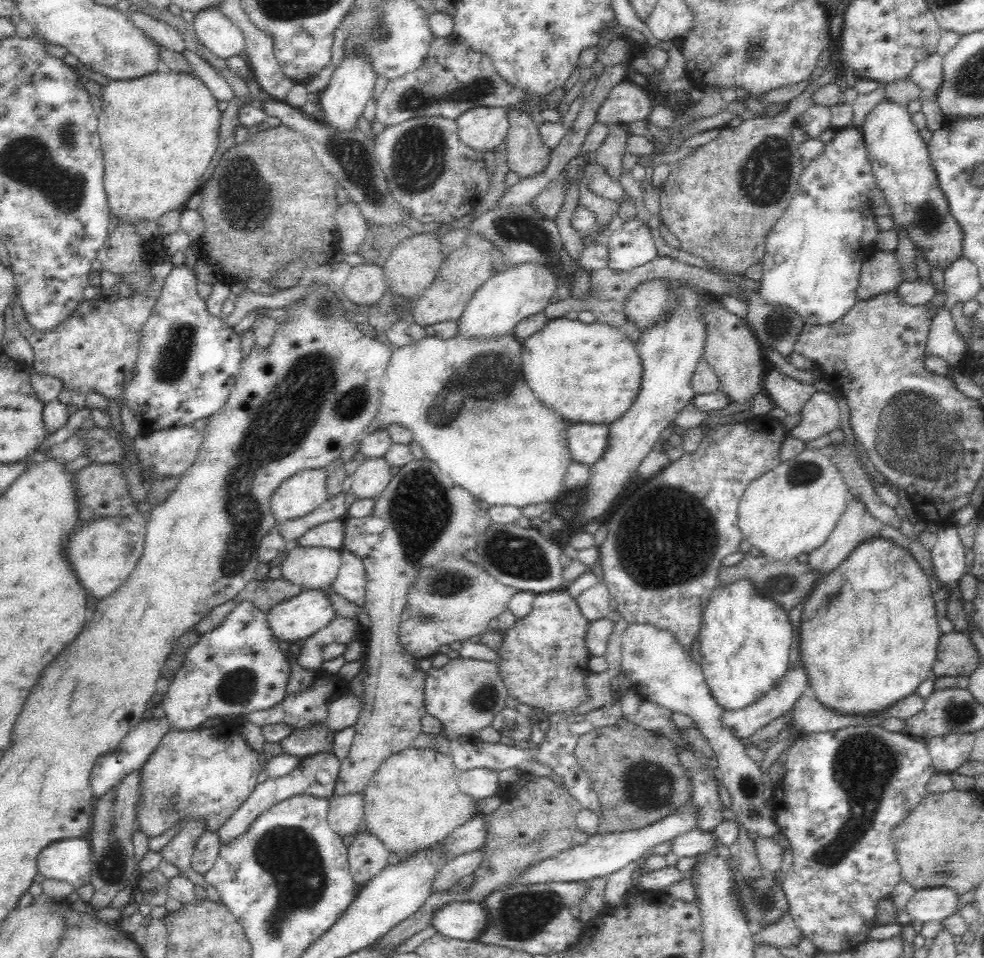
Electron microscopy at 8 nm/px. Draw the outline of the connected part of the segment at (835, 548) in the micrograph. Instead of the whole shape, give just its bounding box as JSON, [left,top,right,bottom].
[807,496,934,580]

